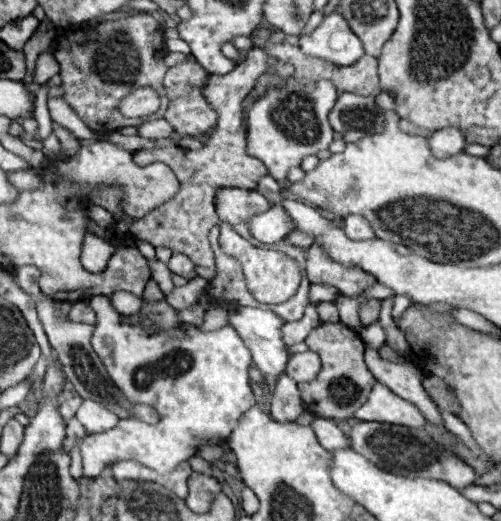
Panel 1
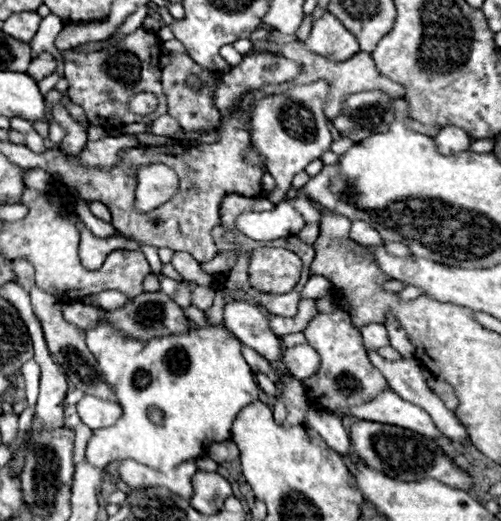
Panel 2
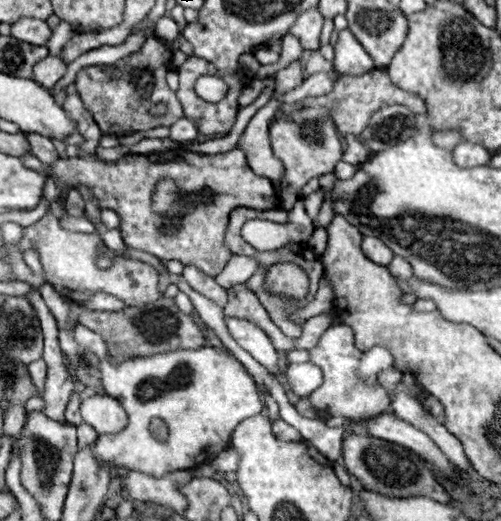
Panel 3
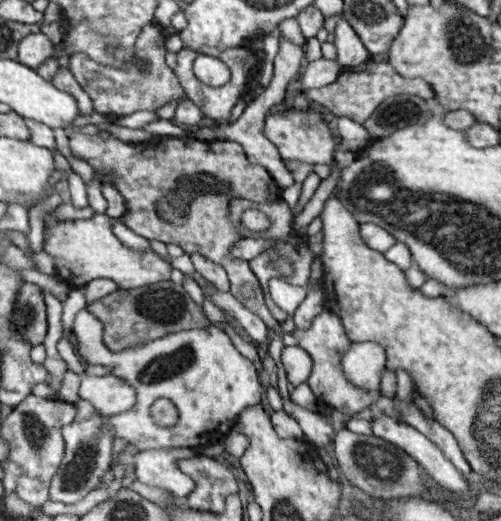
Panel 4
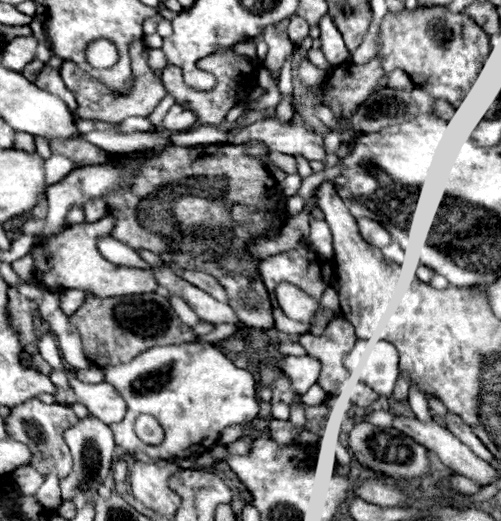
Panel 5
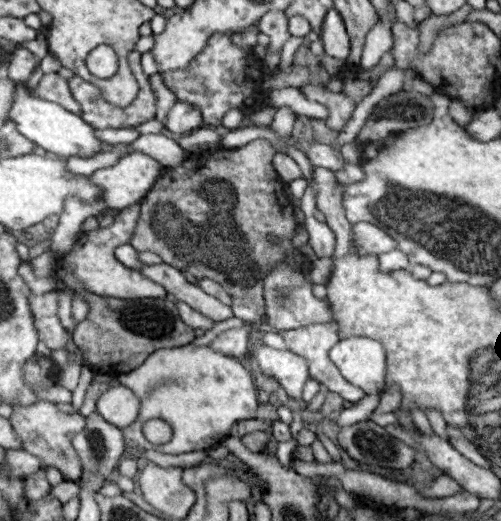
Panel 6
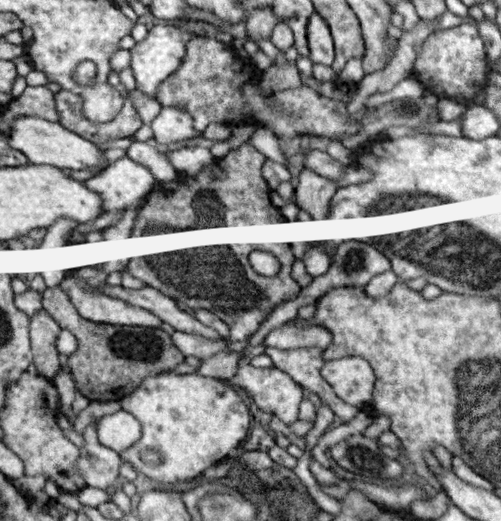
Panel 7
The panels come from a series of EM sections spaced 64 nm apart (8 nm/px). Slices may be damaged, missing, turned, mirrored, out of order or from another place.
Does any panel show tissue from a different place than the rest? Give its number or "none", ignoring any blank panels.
none

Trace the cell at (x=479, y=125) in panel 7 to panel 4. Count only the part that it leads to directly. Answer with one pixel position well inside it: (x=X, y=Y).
(x=480, y=135)

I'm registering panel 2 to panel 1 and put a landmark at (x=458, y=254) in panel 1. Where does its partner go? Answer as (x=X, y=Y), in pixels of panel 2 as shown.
(x=461, y=253)

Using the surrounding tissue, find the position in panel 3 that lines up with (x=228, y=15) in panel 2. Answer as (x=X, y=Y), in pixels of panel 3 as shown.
(x=248, y=23)

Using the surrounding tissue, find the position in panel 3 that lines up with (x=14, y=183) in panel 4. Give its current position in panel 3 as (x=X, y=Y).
(x=14, y=201)

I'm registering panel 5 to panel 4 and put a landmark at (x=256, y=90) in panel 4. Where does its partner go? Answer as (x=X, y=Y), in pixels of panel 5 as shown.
(x=246, y=95)

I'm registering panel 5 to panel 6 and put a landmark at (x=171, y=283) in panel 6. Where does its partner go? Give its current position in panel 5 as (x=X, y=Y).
(x=163, y=280)

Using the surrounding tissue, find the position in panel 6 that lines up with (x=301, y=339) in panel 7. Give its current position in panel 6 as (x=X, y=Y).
(x=309, y=317)

